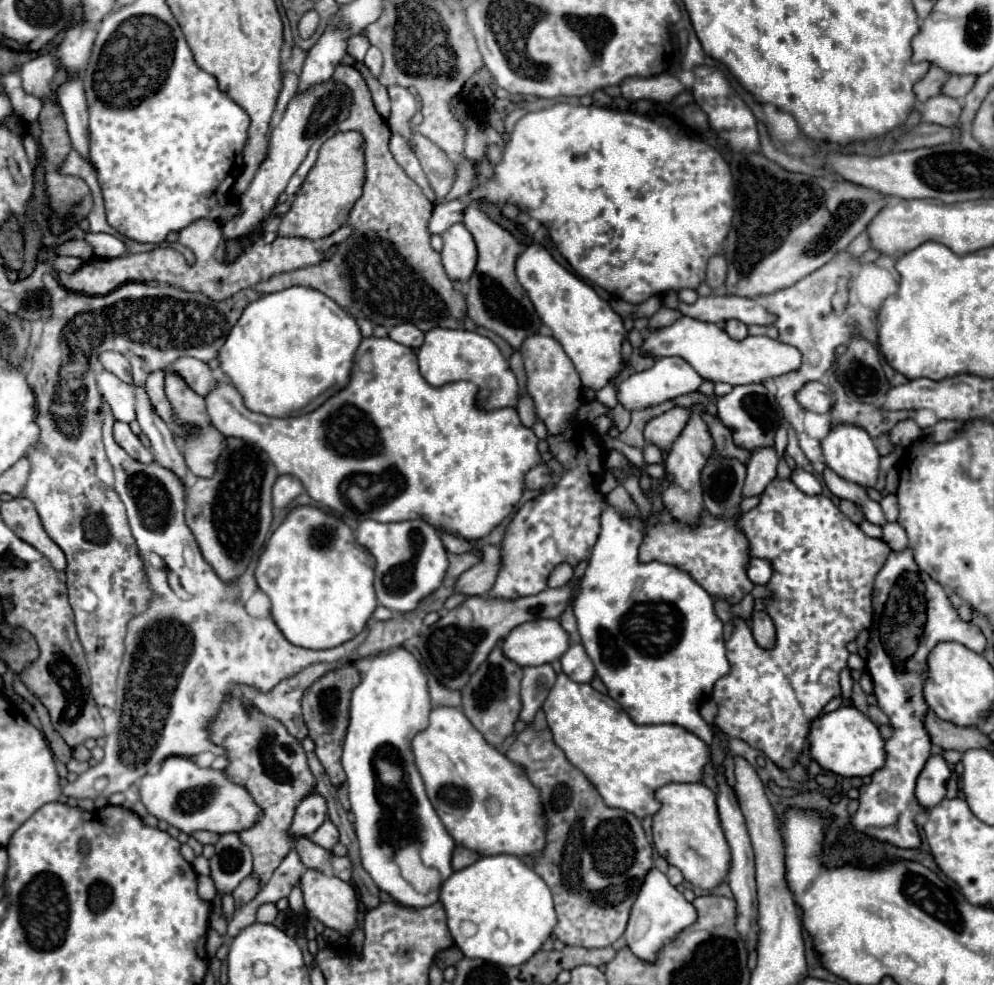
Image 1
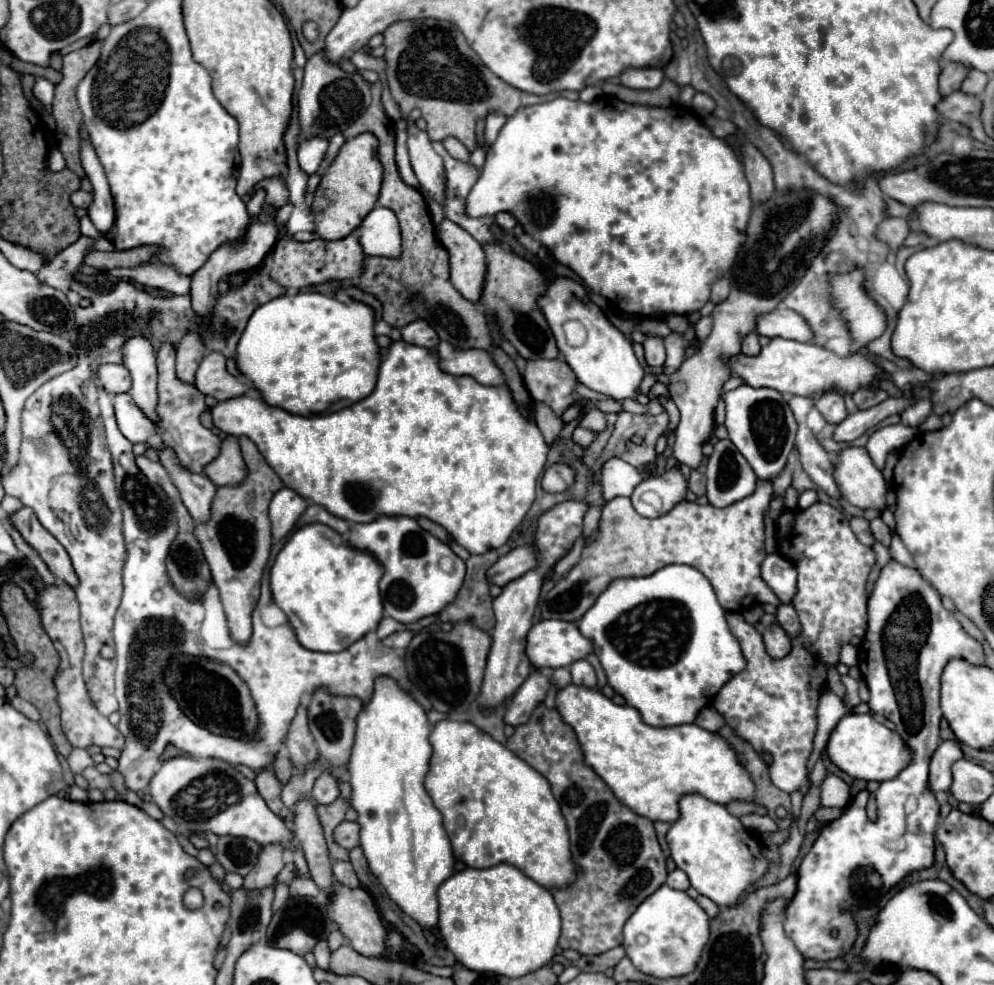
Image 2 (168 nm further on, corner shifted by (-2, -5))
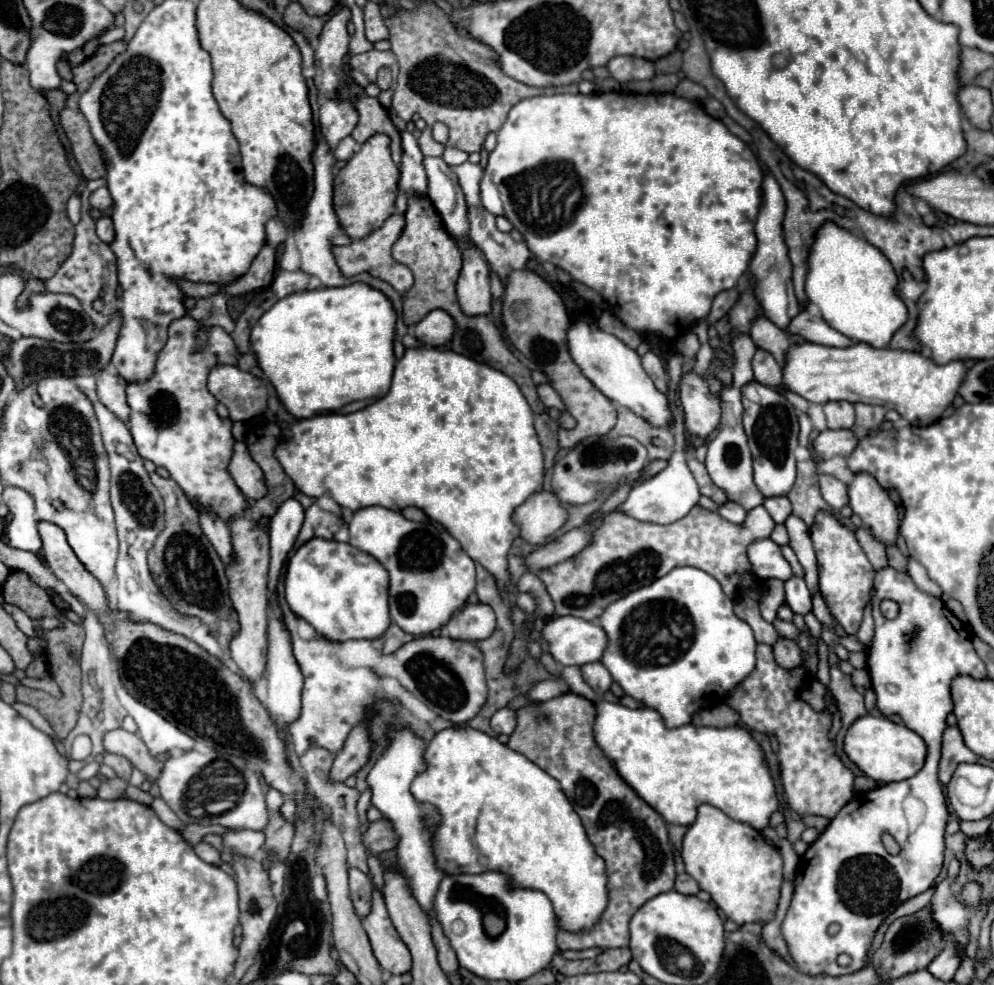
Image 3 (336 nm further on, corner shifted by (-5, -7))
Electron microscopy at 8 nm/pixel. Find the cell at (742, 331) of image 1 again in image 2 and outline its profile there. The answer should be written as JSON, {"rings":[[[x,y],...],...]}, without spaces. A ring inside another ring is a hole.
{"rings":[[[751,332],[749,336],[743,338],[743,354],[759,354],[761,352],[761,344],[759,344],[759,336],[755,332]]]}

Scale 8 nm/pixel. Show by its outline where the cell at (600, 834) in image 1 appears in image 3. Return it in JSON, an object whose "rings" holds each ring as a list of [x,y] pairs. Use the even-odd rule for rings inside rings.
{"rings":[[[566,692],[558,698],[552,698],[542,704],[530,704],[518,710],[518,726],[510,734],[508,746],[520,754],[524,754],[528,760],[532,760],[536,766],[540,766],[544,772],[548,772],[552,778],[560,782],[560,788],[564,790],[566,798],[570,800],[574,812],[580,816],[582,826],[586,830],[586,836],[590,838],[596,854],[606,862],[606,874],[608,874],[608,906],[600,920],[582,932],[558,932],[558,948],[560,950],[584,950],[584,948],[622,948],[628,946],[630,934],[628,924],[634,912],[648,902],[652,896],[658,896],[662,892],[668,892],[674,888],[674,856],[672,846],[668,842],[668,830],[662,816],[652,810],[644,800],[640,800],[634,790],[616,774],[608,758],[602,754],[602,750],[596,746],[592,736],[592,722],[594,722],[594,704],[578,694]]]}

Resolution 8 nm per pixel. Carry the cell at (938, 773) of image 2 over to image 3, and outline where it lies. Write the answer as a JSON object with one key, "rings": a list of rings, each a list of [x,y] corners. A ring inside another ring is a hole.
{"rings":[[[948,726],[944,730],[944,742],[942,742],[942,758],[940,758],[940,782],[942,784],[948,784],[956,766],[962,764],[962,762],[976,762],[978,756],[966,748],[964,740],[962,740],[962,734],[956,726]]]}

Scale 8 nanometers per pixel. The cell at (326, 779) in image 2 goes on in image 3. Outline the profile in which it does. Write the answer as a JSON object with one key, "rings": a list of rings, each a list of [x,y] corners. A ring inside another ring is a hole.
{"rings":[[[354,728],[352,736],[348,736],[348,744],[344,744],[344,750],[334,758],[330,768],[330,782],[344,782],[348,776],[356,774],[366,764],[370,750],[372,744],[364,728]]]}

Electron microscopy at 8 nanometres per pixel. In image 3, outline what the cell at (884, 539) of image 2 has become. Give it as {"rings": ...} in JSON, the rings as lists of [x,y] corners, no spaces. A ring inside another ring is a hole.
{"rings":[[[886,546],[886,554],[888,554],[888,564],[900,570],[906,570],[906,558],[902,556],[902,552],[896,546]]]}

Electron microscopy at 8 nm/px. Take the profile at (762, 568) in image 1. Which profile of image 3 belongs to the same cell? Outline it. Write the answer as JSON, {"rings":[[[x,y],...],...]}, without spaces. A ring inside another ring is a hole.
{"rings":[[[792,576],[784,582],[786,590],[786,604],[792,608],[794,614],[806,614],[812,610],[812,598],[806,588],[806,582],[800,576]]]}

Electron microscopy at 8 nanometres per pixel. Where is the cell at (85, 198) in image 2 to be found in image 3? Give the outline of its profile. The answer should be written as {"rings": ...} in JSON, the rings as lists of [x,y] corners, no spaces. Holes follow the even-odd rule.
{"rings":[[[98,188],[96,192],[92,192],[92,196],[90,196],[90,206],[106,212],[106,210],[112,206],[112,198],[108,196],[108,188]]]}

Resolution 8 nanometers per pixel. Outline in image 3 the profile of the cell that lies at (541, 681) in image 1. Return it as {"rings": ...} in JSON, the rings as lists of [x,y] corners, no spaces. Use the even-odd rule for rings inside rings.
{"rings":[[[512,708],[498,710],[492,716],[490,726],[494,728],[496,734],[512,734],[512,730],[516,728],[516,710],[512,710]]]}

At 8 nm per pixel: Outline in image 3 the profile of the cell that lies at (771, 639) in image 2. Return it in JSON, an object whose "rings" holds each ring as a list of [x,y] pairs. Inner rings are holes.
{"rings":[[[778,638],[778,642],[772,646],[774,650],[774,658],[782,668],[796,668],[802,664],[802,652],[796,646],[794,640],[788,638]]]}

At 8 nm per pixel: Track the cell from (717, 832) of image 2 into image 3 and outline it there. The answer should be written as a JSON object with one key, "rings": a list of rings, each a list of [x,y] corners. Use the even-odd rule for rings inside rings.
{"rings":[[[710,804],[698,806],[698,816],[692,826],[688,826],[684,840],[682,840],[682,860],[686,866],[686,872],[698,882],[700,890],[708,892],[716,906],[738,926],[748,924],[752,920],[764,920],[770,922],[774,918],[778,898],[780,898],[780,884],[782,884],[782,858],[776,848],[764,842],[762,834],[752,828],[750,824],[738,822],[730,816],[726,816],[722,810]]]}

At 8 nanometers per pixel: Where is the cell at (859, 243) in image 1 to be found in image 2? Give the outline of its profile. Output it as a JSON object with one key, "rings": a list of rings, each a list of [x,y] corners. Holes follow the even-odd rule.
{"rings":[[[887,218],[885,222],[881,222],[877,236],[885,240],[893,250],[897,250],[903,244],[903,240],[909,236],[909,232],[911,228],[905,218]]]}

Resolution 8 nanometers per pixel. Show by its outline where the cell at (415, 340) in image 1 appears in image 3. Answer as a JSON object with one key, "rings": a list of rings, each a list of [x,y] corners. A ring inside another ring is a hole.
{"rings":[[[432,310],[426,318],[422,318],[412,334],[416,340],[428,346],[444,346],[452,338],[452,318],[444,310]]]}

